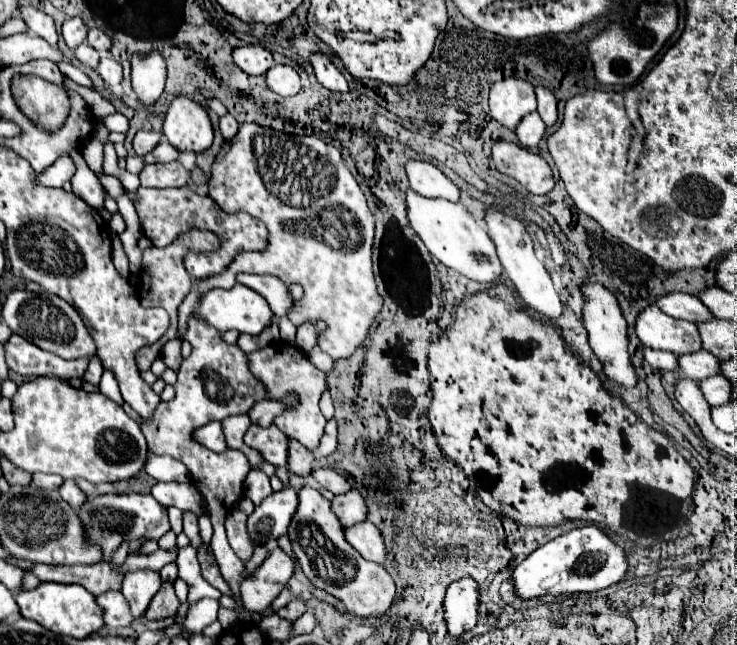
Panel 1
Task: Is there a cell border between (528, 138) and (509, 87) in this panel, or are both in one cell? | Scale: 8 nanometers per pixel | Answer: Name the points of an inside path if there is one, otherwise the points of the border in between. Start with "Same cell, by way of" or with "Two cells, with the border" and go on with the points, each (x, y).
Two cells, with the border (515, 131), (517, 125), (522, 121), (522, 118), (524, 118), (524, 116), (527, 116), (528, 114), (537, 111)

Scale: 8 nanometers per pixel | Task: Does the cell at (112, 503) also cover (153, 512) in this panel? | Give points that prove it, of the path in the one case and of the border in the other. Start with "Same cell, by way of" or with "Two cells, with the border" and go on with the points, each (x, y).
Same cell, by way of (134, 504)

